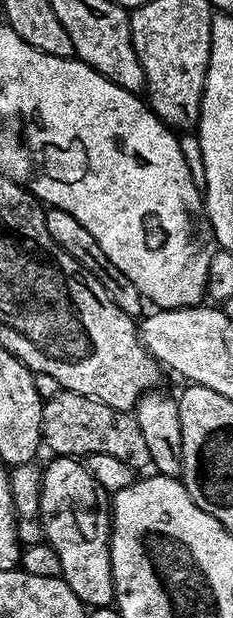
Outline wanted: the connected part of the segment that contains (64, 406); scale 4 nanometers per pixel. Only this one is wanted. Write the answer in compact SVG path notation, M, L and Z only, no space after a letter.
M61 389L44 400L41 438L44 446L49 446L57 457L88 457L95 453L107 453L107 457L119 457L119 461L134 469L150 466L147 441L130 412L103 405L74 391Z

